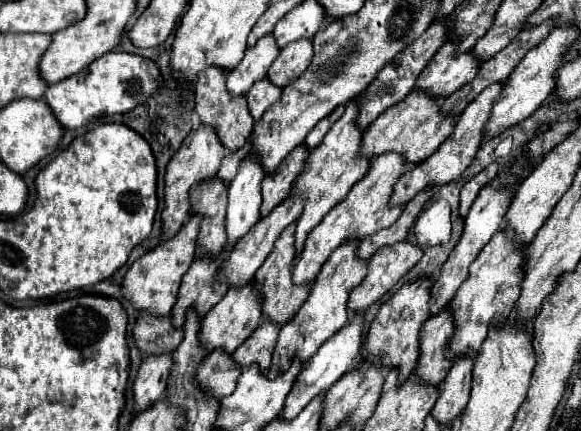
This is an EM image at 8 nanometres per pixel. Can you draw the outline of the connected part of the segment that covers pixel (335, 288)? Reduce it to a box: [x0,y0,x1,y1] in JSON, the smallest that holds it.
[268,241,368,377]

